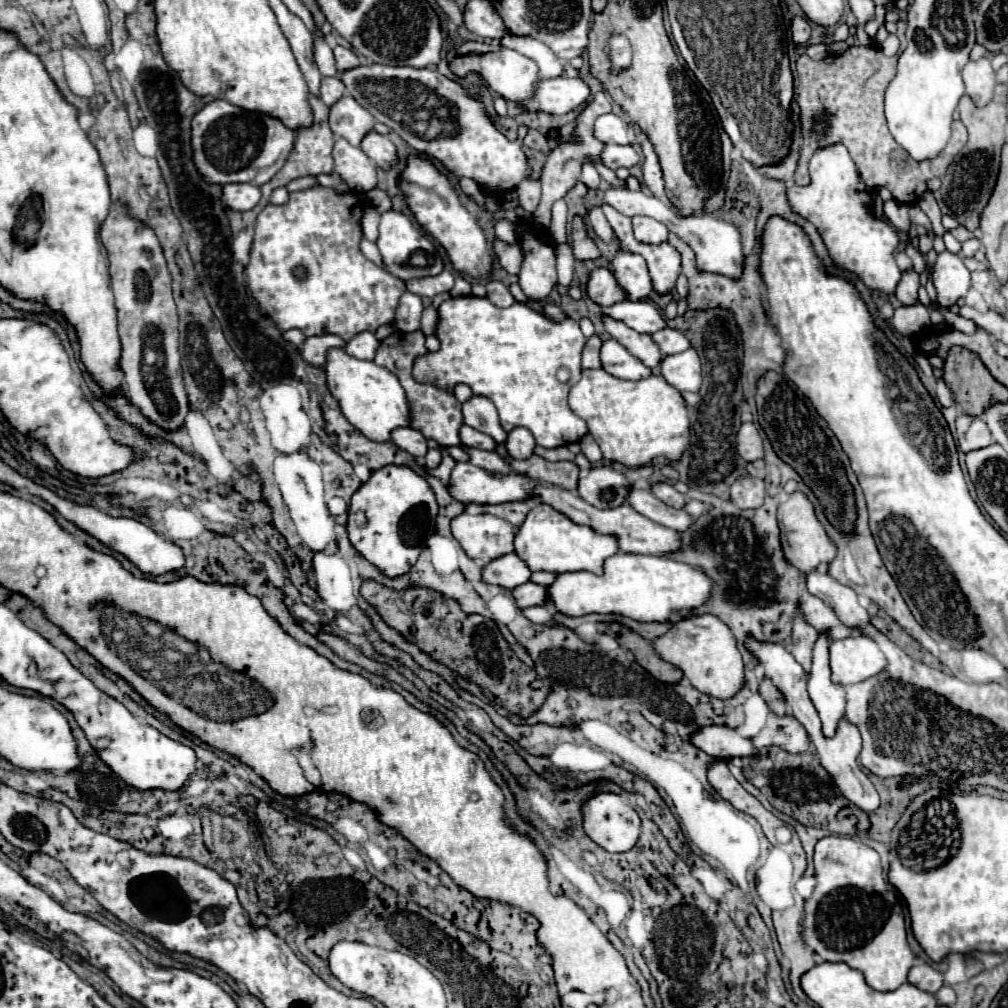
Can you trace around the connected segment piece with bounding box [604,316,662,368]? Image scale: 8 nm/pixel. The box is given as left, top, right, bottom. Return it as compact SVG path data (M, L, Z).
M604 316L604 328L614 340L618 340L630 354L634 354L648 368L656 368L660 364L662 354L660 350L656 350L656 344L648 334L638 334L632 328L624 326L624 322L616 322L608 316Z

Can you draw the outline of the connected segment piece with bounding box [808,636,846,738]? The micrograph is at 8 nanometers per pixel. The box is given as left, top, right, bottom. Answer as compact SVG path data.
M820 636L814 646L812 672L808 678L808 696L820 714L822 734L826 738L832 738L838 722L844 718L846 698L844 698L844 686L836 686L830 680L828 646L830 642L826 640L826 636Z

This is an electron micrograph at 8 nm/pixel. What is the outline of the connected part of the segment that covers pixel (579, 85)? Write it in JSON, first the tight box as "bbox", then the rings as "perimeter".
{"bbox":[520,78,592,114],"perimeter":[[[552,78],[538,80],[530,98],[520,102],[526,112],[546,112],[546,114],[566,114],[570,110],[580,110],[592,96],[590,88],[580,78]]]}

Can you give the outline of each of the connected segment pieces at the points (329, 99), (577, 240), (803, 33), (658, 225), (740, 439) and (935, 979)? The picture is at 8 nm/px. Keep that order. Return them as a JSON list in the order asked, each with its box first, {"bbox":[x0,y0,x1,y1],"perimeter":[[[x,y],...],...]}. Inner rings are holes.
[{"bbox":[320,76,344,106],"perimeter":[[[338,76],[334,78],[322,78],[320,82],[320,100],[326,104],[326,106],[332,106],[336,104],[344,94],[344,84],[340,82]]]},{"bbox":[572,218,600,260],"perimeter":[[[574,218],[574,226],[572,226],[572,238],[574,238],[574,256],[578,260],[594,260],[600,256],[600,250],[598,246],[588,238],[586,234],[586,226],[584,226],[584,220],[582,218]]]},{"bbox":[792,18,810,46],"perimeter":[[[794,18],[792,22],[792,40],[796,46],[804,46],[810,38],[810,24],[804,18]]]},{"bbox":[632,216,668,244],"perimeter":[[[634,216],[632,228],[636,240],[642,244],[662,244],[668,238],[668,228],[662,222],[648,216]]]},{"bbox":[736,422,762,462],"perimeter":[[[752,422],[742,424],[736,432],[736,452],[748,462],[762,458],[762,438]]]},{"bbox":[908,962,944,994],"perimeter":[[[926,962],[914,964],[912,970],[908,972],[908,982],[924,992],[930,992],[930,994],[936,994],[940,990],[940,986],[944,984],[942,980],[944,980],[944,976],[938,970],[930,968]]]}]

